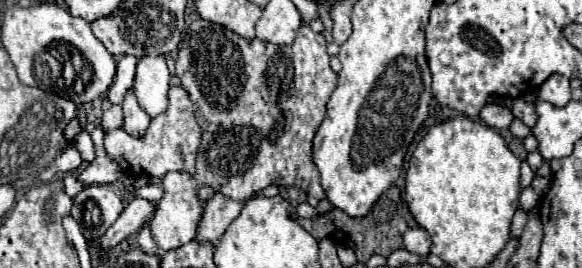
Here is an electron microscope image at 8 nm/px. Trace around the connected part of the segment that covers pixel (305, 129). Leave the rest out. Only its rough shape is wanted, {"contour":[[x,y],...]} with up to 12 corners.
{"contour":[[195,19],[175,71],[203,129],[161,179],[161,251],[205,185],[327,197],[313,163],[337,75],[301,23],[277,47]]}

